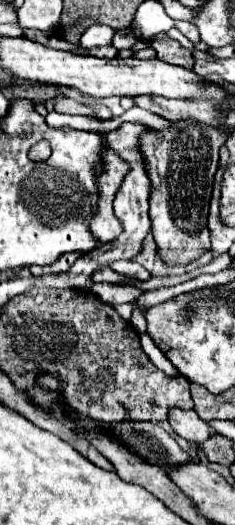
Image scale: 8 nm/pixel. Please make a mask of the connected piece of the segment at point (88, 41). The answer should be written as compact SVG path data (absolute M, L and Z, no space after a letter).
M91 25L81 37L81 47L91 49L91 47L101 47L101 45L111 45L113 35L115 35L115 31L111 27Z

